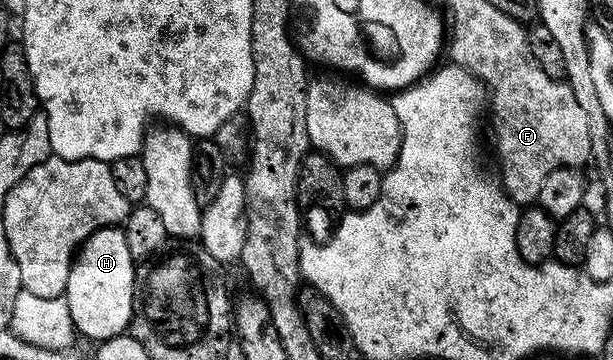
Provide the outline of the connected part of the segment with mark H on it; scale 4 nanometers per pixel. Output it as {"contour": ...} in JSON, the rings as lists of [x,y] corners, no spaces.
{"contour":[[[122,228],[98,229],[84,241],[71,263],[67,280],[67,306],[80,338],[102,343],[126,334],[131,321],[131,280],[135,277],[131,248]]]}

